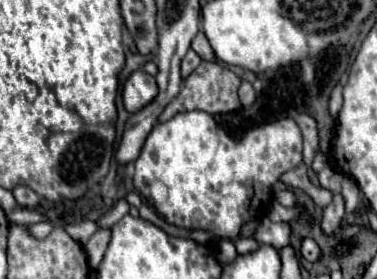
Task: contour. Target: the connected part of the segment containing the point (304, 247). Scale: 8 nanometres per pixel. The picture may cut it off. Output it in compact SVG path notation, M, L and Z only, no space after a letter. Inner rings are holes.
M303 238L301 240L301 254L309 262L319 262L321 260L321 248L311 238Z

